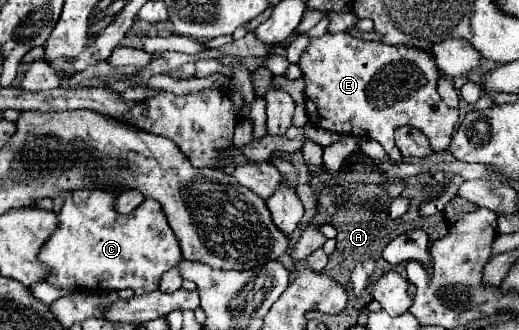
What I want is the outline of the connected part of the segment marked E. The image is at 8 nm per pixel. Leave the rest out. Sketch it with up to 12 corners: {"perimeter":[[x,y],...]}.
{"perimeter":[[348,33],[298,59],[308,123],[376,139],[458,121],[430,53]]}

